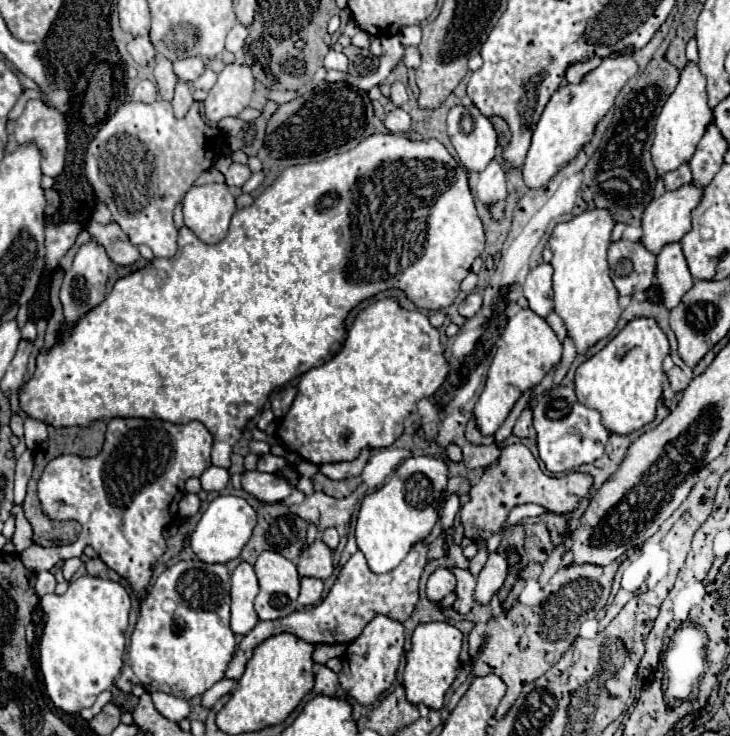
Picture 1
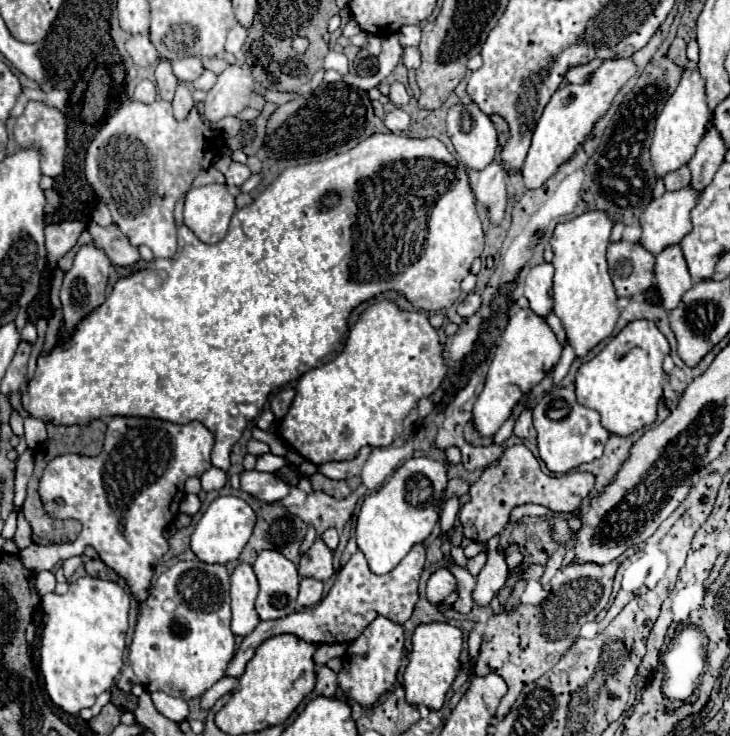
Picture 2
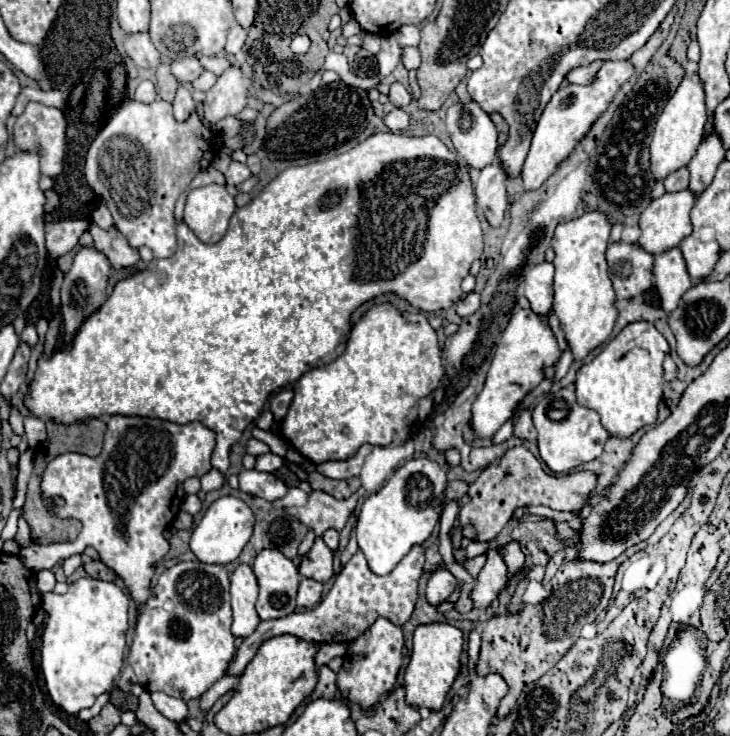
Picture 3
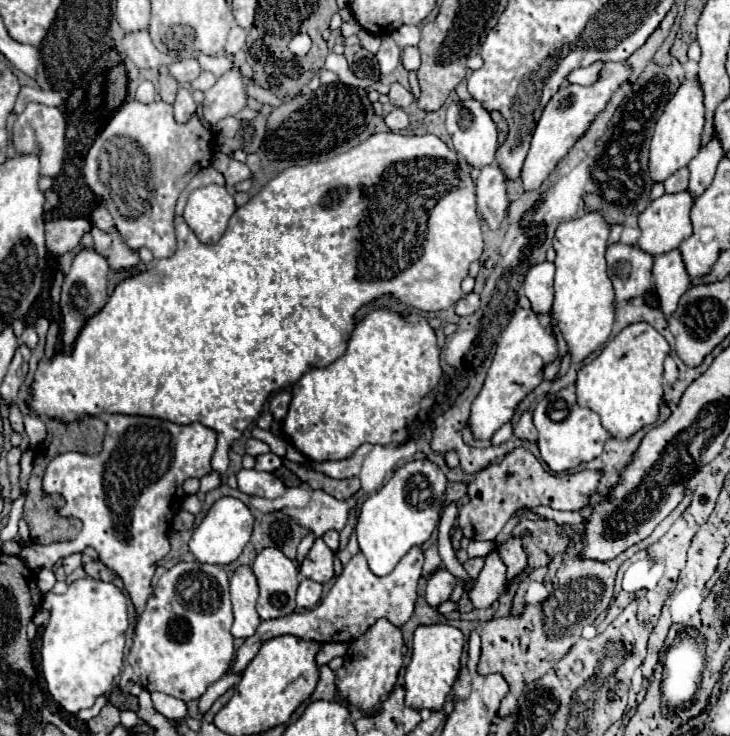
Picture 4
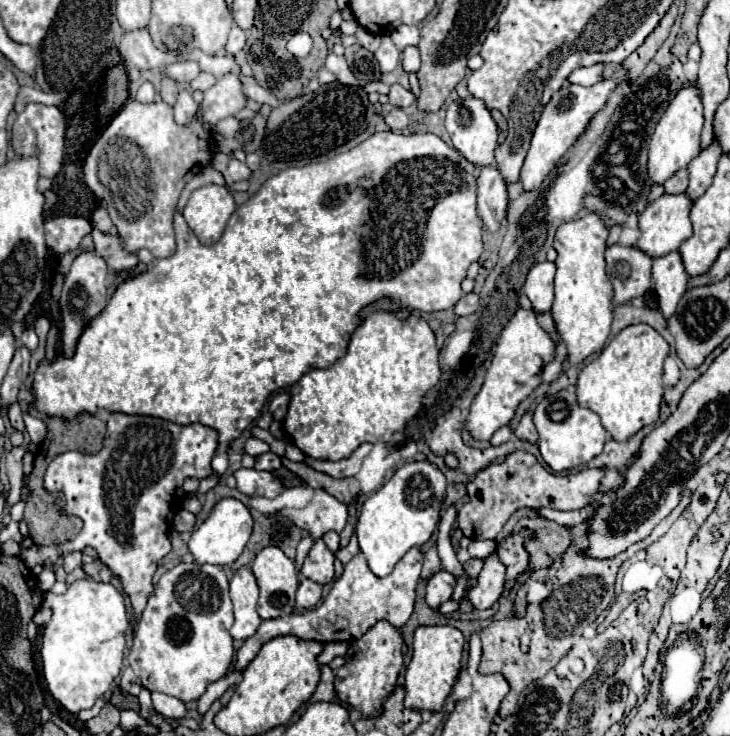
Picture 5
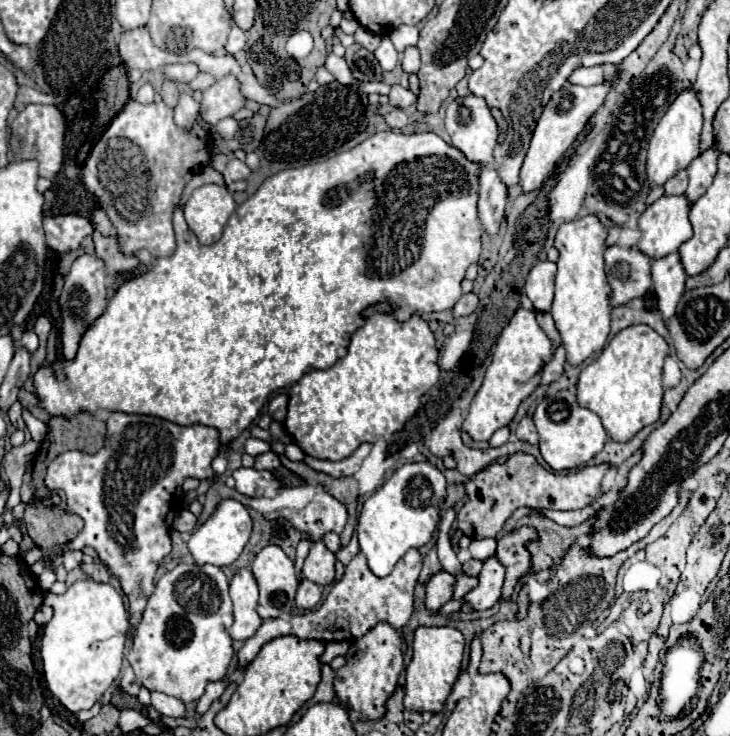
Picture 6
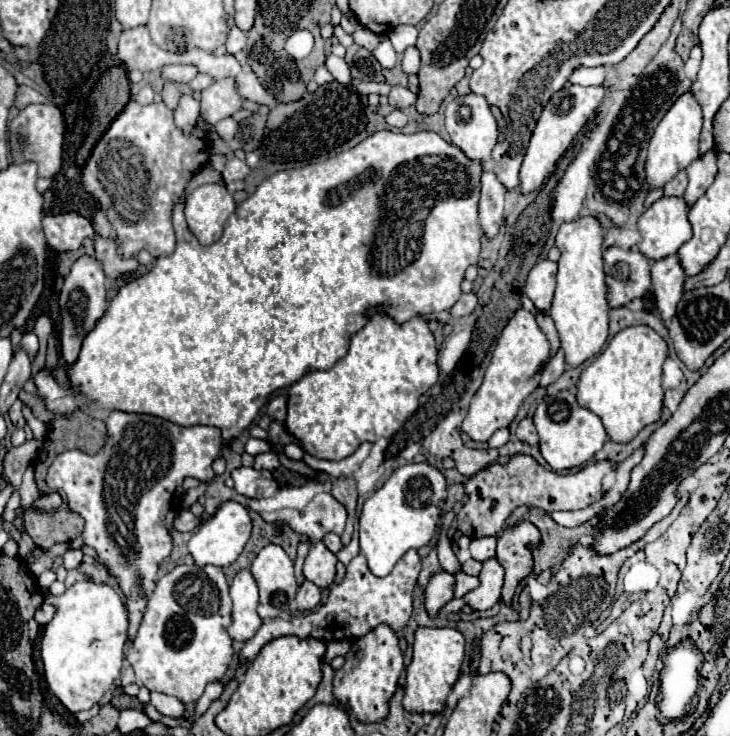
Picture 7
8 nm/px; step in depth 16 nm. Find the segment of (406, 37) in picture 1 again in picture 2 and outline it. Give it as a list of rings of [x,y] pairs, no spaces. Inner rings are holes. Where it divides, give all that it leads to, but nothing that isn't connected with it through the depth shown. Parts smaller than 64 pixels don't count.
[[[404,26],[396,32],[396,38],[402,48],[406,46],[418,46],[420,42],[420,26]]]

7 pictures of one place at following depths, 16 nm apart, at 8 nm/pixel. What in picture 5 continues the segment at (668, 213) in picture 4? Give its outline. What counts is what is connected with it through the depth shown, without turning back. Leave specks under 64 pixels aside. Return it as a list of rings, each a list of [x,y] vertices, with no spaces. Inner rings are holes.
[[[664,194],[662,198],[654,200],[638,218],[638,226],[642,232],[642,236],[638,240],[638,248],[652,258],[658,258],[658,256],[678,250],[680,244],[692,236],[692,224],[688,218],[690,208],[692,208],[692,202],[686,194],[678,194],[678,196]]]

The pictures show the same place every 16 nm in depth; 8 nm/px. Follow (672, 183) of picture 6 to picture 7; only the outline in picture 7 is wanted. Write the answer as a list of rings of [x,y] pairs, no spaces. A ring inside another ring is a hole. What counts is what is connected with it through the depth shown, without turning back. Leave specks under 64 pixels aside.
[[[678,172],[678,176],[674,180],[670,180],[666,186],[664,186],[664,196],[682,196],[684,190],[688,186],[688,176],[686,172]]]

